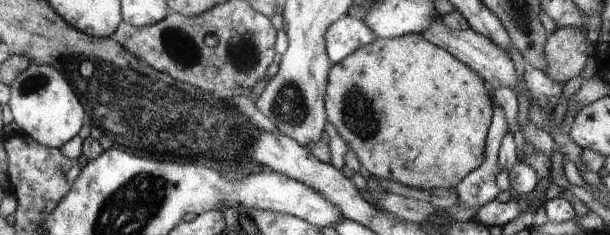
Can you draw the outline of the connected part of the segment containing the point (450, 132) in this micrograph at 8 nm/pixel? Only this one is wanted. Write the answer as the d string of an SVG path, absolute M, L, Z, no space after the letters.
M410 34L390 39L377 38L372 43L355 50L341 62L333 64L328 72L324 105L326 120L337 127L341 138L355 151L359 167L366 168L371 174L379 178L393 180L393 182L399 182L399 184L405 184L405 186L411 186L411 188L431 190L431 188L438 189L441 187L456 188L471 171L475 171L484 163L487 154L488 132L491 130L494 118L494 106L491 106L489 95L491 95L491 92L489 92L485 80L471 66L457 60L447 50L437 47L427 40L423 34Z

